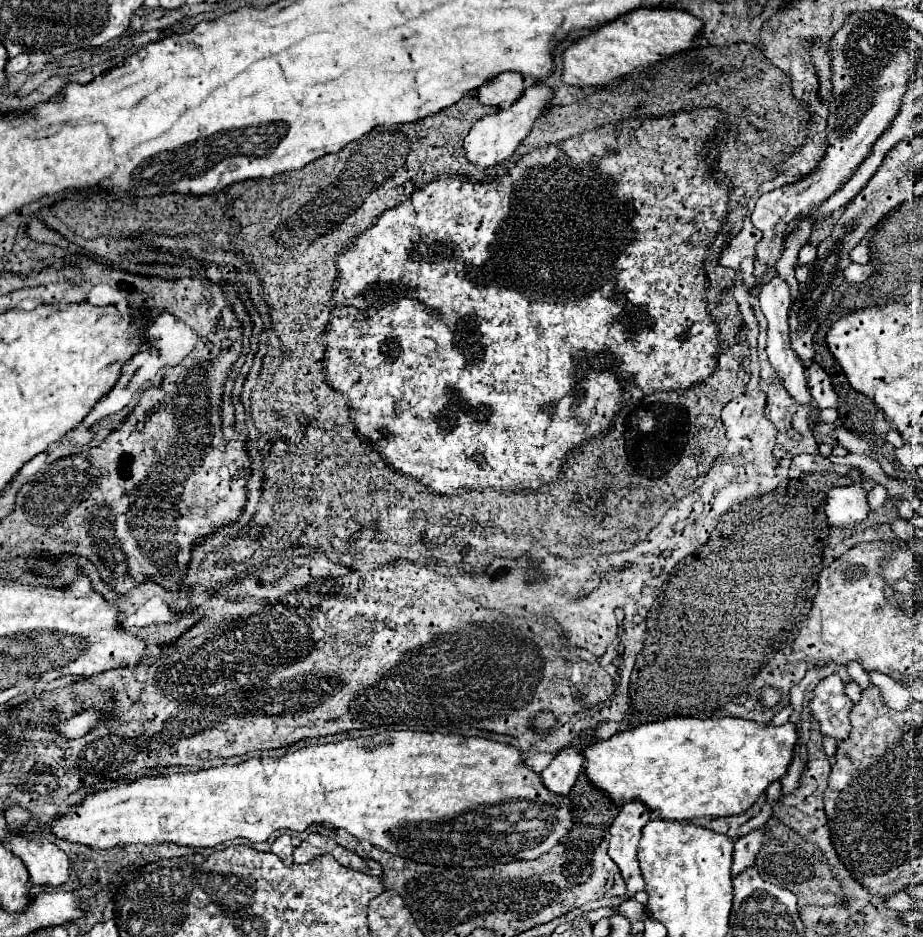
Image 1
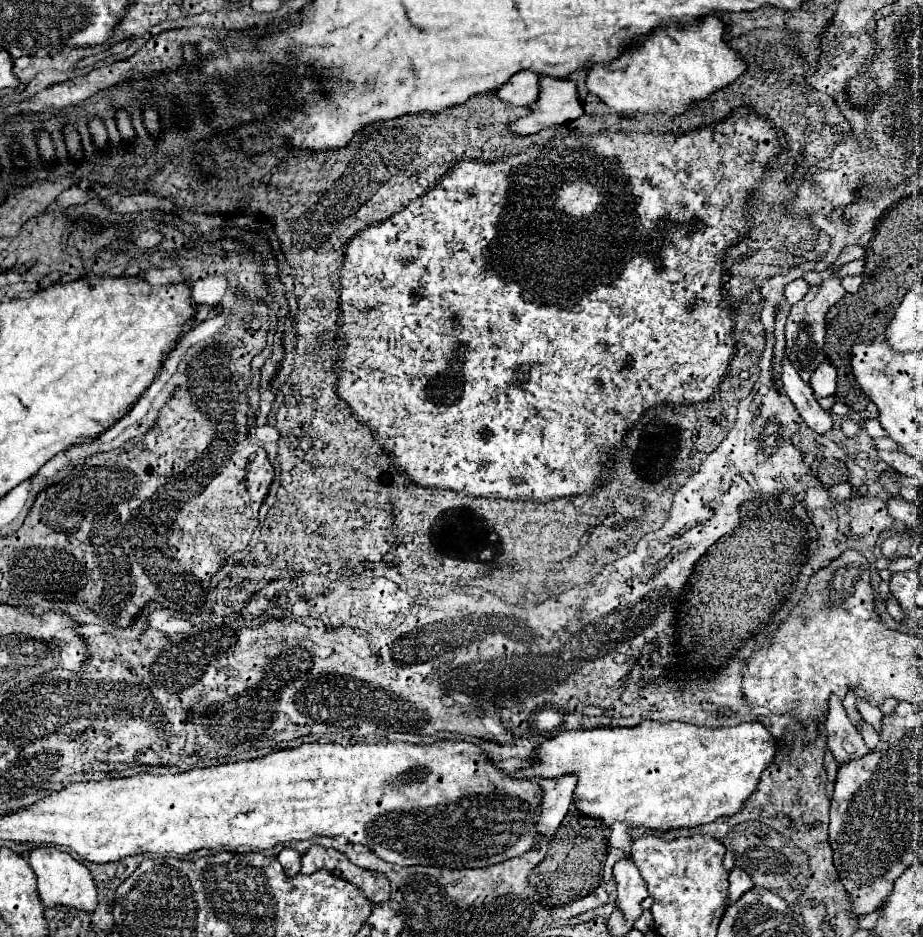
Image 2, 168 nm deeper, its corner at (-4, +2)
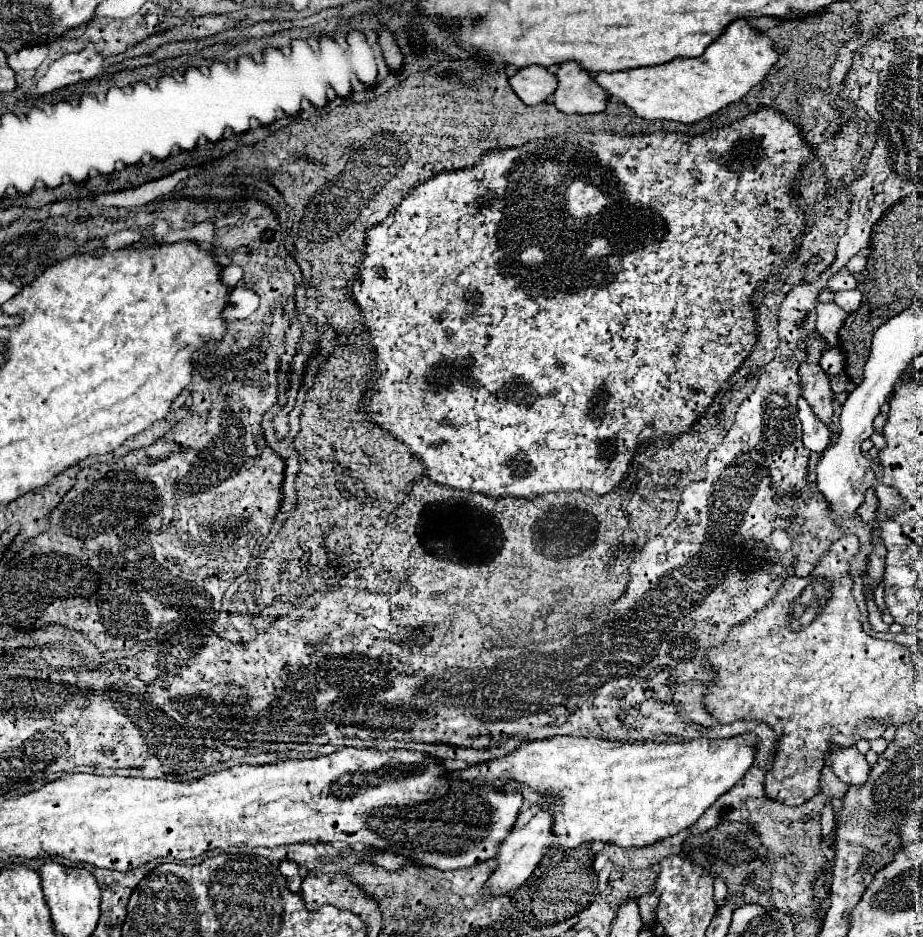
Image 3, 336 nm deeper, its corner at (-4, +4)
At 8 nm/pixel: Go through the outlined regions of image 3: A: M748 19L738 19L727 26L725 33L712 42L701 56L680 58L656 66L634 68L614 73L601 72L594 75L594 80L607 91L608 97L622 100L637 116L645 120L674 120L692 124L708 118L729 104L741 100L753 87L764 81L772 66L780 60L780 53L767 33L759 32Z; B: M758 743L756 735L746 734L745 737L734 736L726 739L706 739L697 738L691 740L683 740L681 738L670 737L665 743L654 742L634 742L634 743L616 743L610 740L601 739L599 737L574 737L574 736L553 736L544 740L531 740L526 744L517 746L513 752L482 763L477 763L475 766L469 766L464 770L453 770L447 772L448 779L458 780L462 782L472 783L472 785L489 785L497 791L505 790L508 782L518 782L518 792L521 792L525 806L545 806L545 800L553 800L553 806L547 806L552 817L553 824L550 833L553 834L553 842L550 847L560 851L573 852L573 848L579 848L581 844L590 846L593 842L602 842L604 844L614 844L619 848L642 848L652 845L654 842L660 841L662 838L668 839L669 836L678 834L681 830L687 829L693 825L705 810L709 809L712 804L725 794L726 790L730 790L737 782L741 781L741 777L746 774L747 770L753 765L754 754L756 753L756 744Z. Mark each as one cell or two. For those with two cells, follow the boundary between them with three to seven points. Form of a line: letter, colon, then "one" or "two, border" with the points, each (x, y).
A: one
B: one

